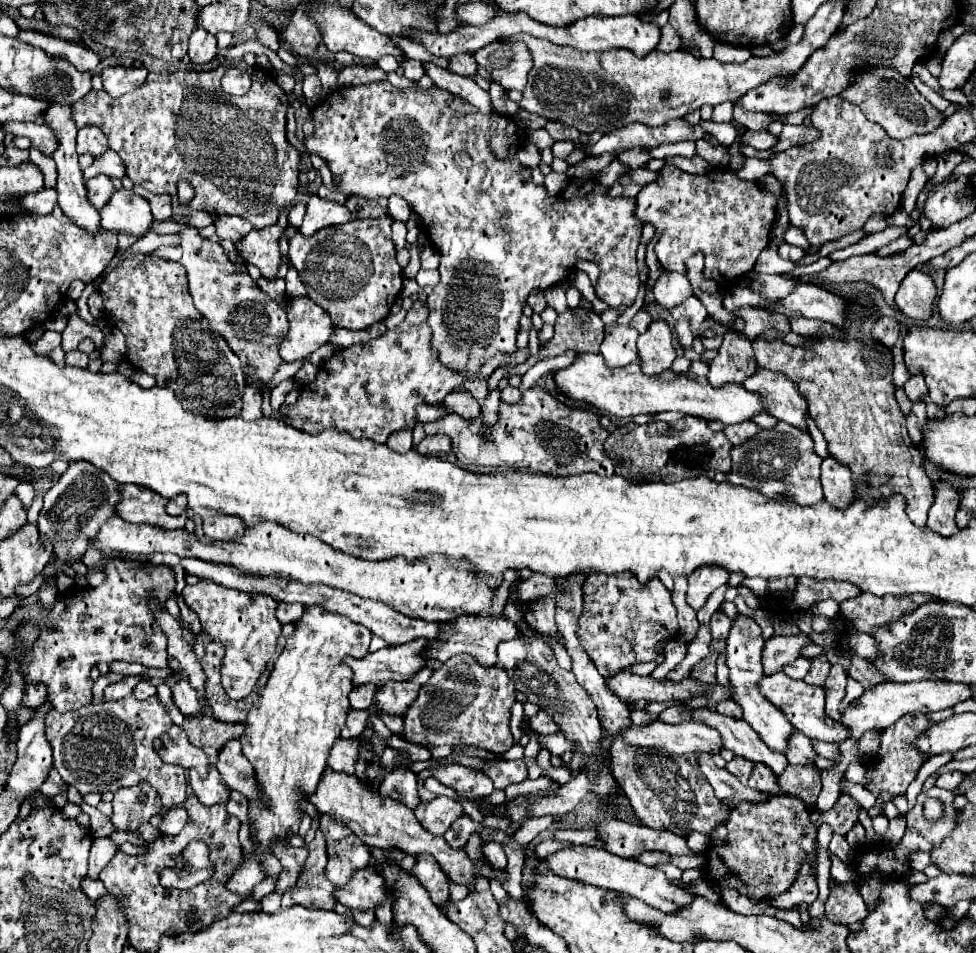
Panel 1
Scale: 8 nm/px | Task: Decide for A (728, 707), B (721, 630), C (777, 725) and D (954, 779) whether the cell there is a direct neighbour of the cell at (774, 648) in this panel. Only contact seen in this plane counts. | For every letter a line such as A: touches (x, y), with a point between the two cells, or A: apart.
A: apart
B: apart
C: touches (760, 659)
D: apart

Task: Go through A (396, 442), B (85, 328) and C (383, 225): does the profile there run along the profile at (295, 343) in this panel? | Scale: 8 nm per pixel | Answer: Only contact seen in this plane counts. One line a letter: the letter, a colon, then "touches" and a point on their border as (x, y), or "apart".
A: apart
B: apart
C: touches (322, 309)

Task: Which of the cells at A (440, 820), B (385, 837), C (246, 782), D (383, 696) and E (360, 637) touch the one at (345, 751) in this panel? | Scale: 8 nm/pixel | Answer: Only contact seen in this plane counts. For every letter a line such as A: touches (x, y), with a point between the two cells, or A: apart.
A: apart
B: touches (338, 771)
C: apart
D: apart
E: touches (330, 749)

